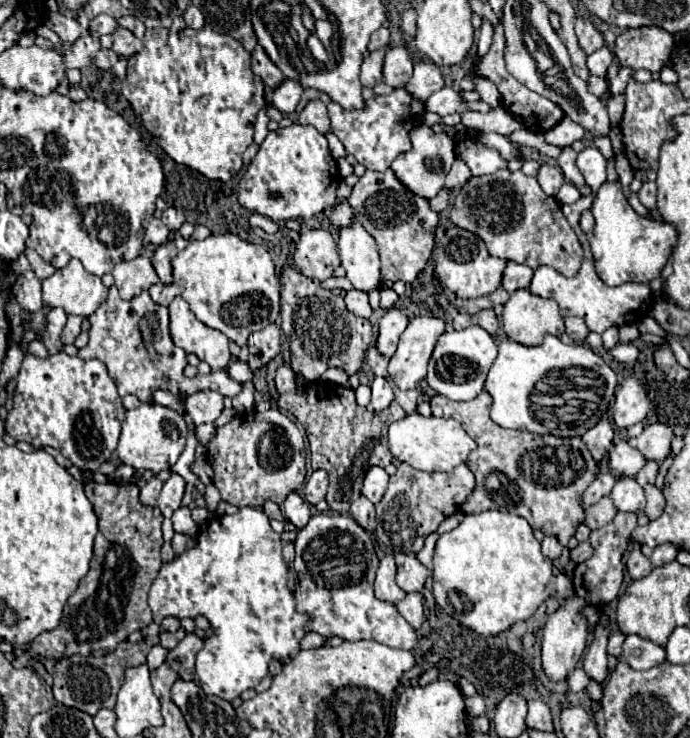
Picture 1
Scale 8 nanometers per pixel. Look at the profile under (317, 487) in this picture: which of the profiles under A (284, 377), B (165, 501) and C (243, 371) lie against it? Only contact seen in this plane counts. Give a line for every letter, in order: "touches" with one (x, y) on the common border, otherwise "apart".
A: touches (328, 482)
B: apart
C: apart

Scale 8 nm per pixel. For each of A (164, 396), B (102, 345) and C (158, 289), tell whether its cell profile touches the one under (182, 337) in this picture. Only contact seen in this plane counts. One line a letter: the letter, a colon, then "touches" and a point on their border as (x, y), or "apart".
A: apart
B: touches (179, 348)
C: touches (173, 299)

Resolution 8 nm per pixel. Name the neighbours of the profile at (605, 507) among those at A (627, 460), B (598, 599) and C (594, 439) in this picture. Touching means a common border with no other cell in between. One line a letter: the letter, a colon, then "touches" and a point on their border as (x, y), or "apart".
A: apart
B: touches (606, 523)
C: apart

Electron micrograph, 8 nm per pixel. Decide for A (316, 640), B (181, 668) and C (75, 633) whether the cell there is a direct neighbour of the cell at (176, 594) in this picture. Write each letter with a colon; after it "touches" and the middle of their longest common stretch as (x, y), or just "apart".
A: touches (301, 640)
B: touches (194, 659)
C: touches (148, 593)

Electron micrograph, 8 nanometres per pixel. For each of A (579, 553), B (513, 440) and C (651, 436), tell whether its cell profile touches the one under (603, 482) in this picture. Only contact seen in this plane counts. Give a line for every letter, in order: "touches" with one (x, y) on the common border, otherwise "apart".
A: apart
B: touches (585, 490)
C: apart

